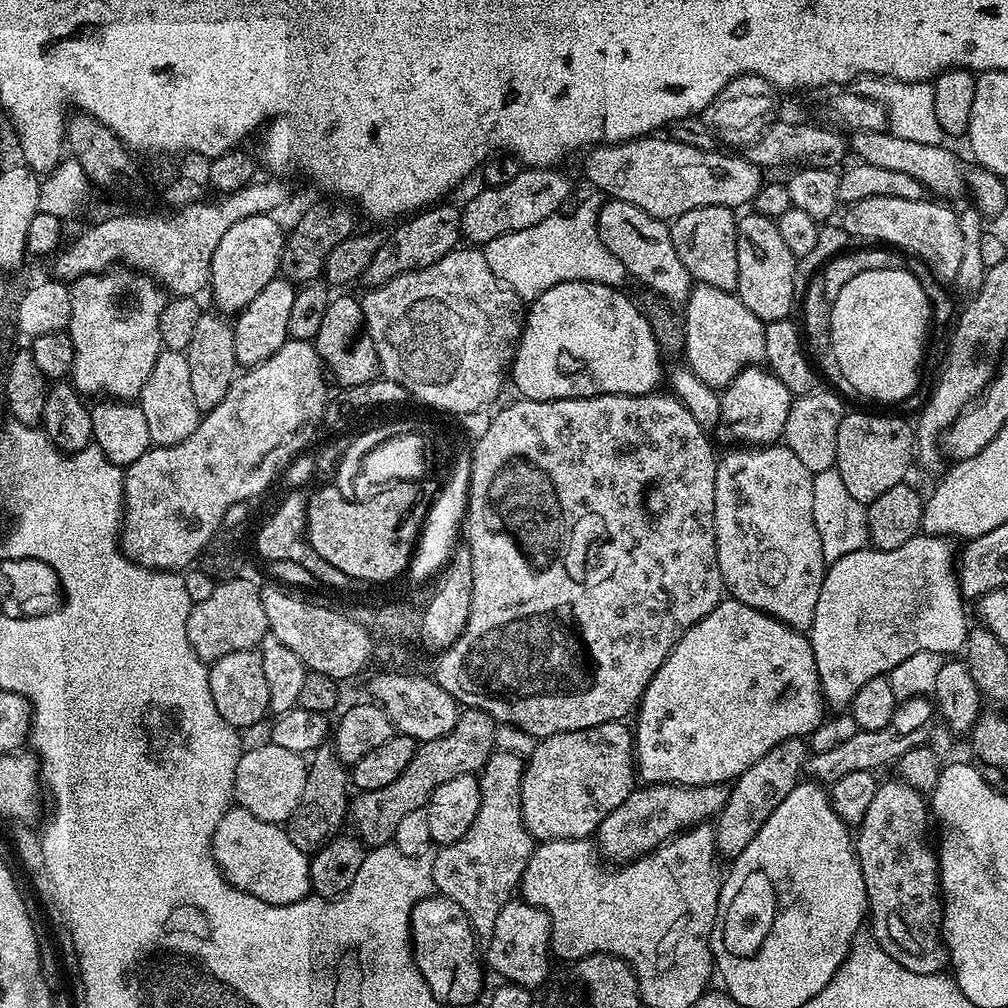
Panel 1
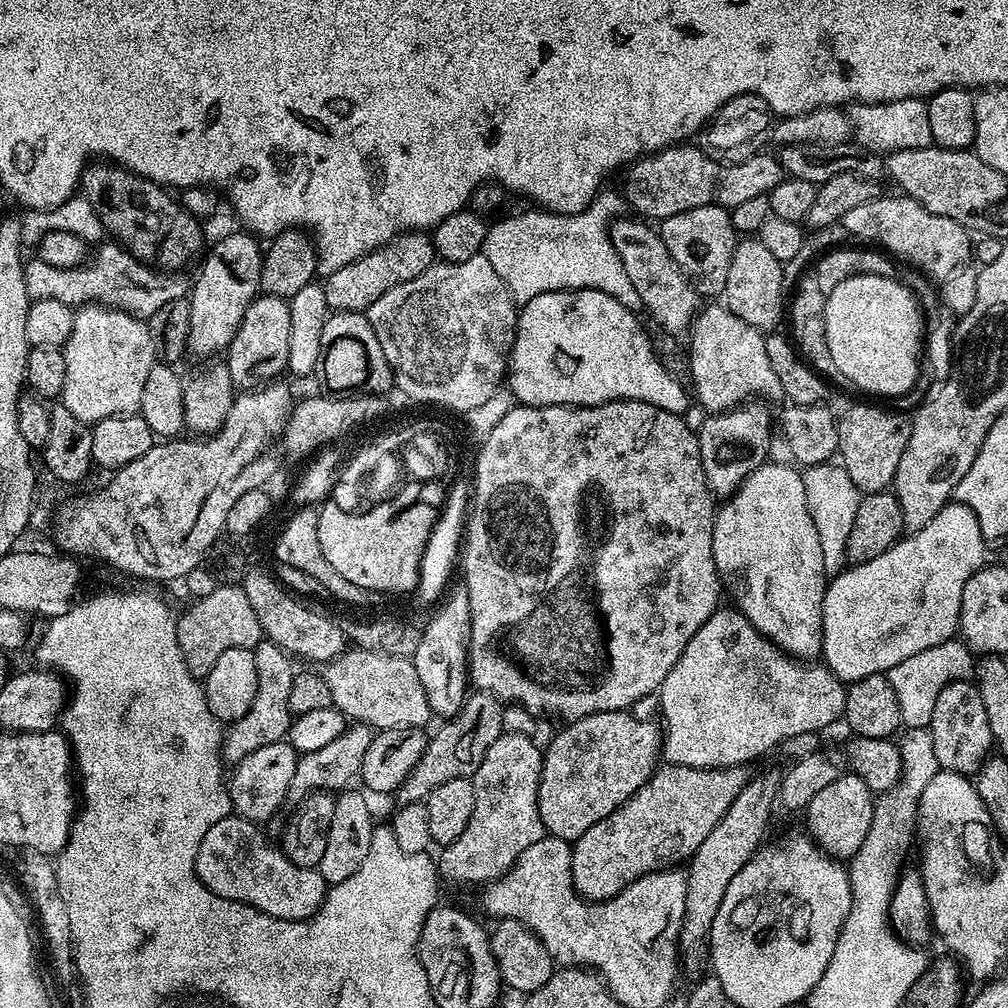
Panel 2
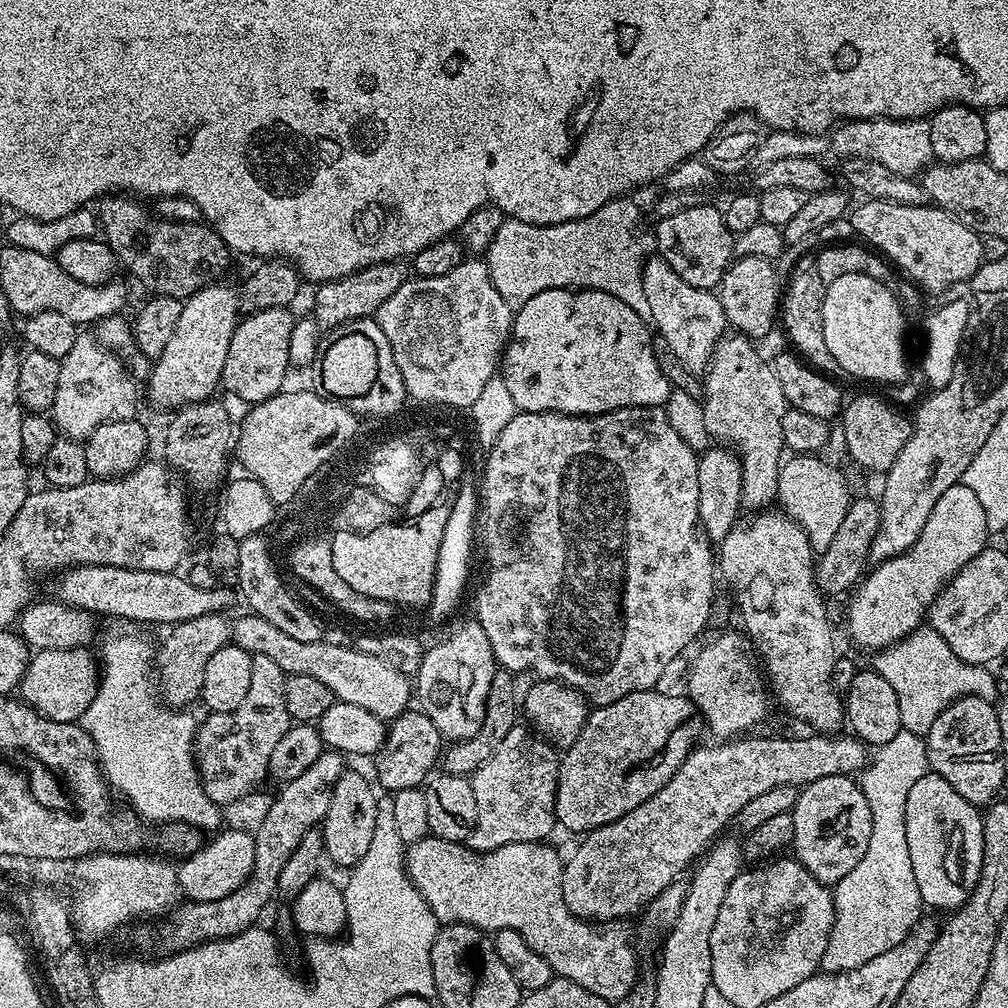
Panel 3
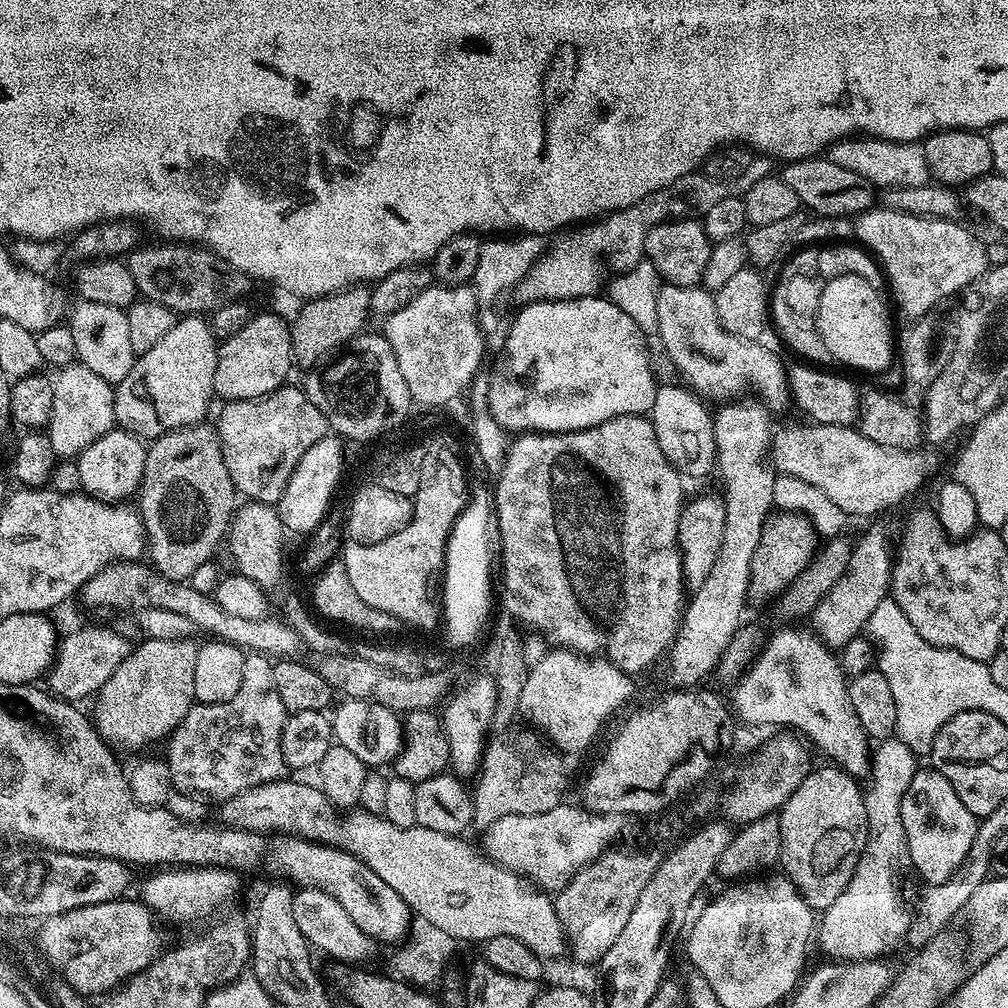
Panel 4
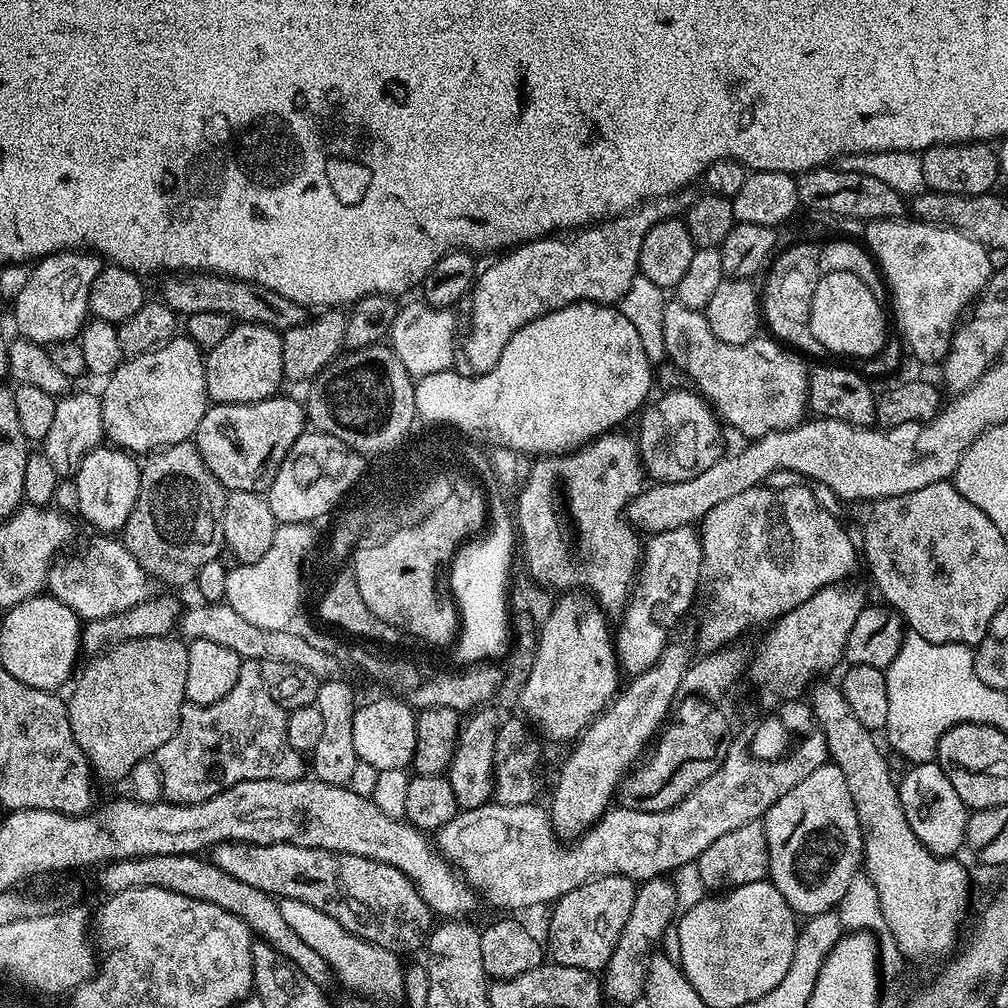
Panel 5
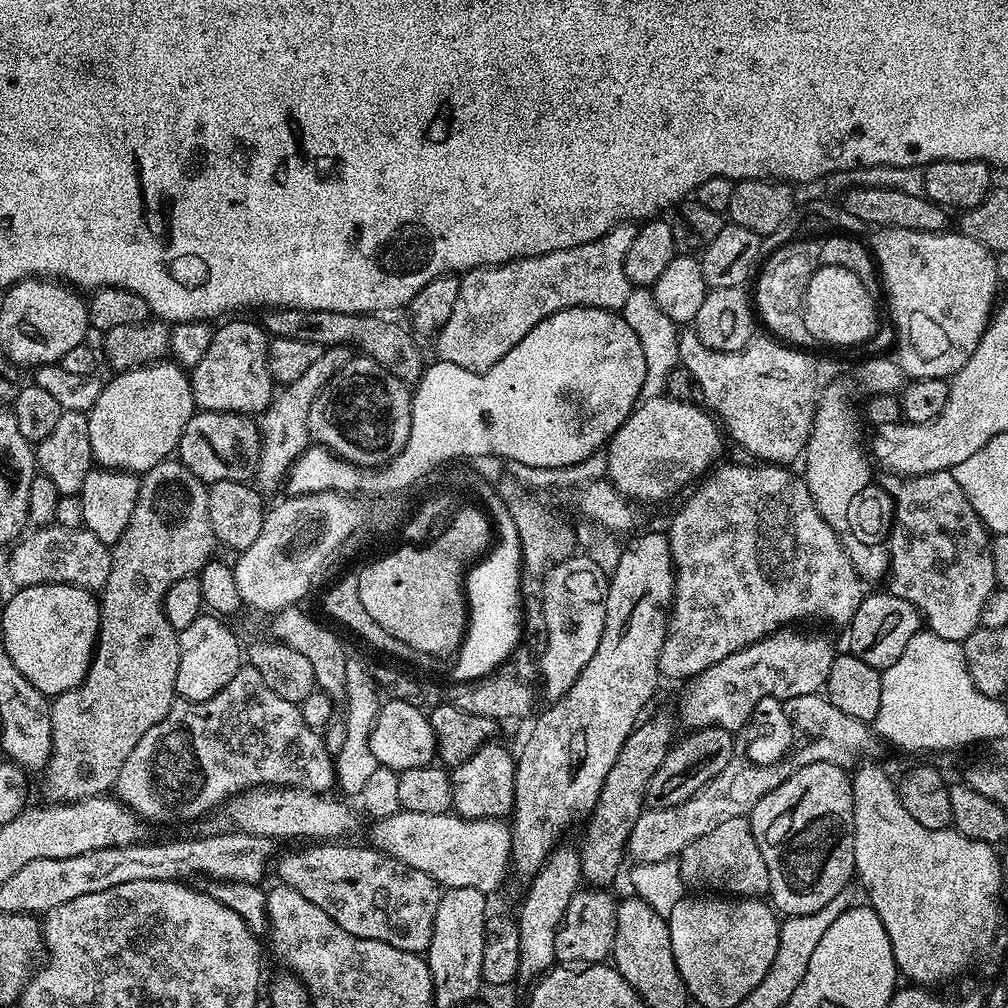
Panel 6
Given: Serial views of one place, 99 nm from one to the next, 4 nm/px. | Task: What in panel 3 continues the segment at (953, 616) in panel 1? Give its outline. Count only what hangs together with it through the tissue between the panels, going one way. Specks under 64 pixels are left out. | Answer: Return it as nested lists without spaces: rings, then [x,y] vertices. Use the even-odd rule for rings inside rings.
[[[963,482],[950,486],[950,490],[938,498],[934,510],[930,510],[930,518],[926,518],[918,542],[902,555],[875,565],[861,579],[848,604],[848,632],[853,642],[871,650],[889,648],[921,627],[940,591],[970,558],[989,547],[988,539],[986,510],[982,510],[982,502],[978,502],[974,490]]]

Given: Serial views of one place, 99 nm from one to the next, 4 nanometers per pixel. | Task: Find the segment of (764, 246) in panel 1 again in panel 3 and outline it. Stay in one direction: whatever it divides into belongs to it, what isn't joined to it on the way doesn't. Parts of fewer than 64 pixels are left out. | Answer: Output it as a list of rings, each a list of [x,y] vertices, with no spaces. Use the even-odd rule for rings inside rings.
[[[741,256],[733,259],[720,280],[718,295],[729,325],[739,335],[746,336],[753,342],[760,342],[763,336],[771,334],[775,324],[777,327],[778,309],[782,303],[782,284],[773,261],[761,256]]]

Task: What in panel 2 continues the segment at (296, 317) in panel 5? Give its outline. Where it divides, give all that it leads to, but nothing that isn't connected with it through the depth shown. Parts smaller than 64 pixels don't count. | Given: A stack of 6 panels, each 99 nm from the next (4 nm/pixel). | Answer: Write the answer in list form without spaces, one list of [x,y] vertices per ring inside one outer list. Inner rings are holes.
[[[111,162],[89,163],[82,177],[82,194],[90,202],[90,206],[98,210],[98,218],[102,218],[105,233],[115,243],[123,244],[131,256],[144,264],[151,264],[165,272],[179,272],[187,269],[187,264],[196,255],[199,257],[205,251],[203,228],[205,225],[188,213],[171,191],[155,184],[153,180],[134,174],[128,168],[121,168]]]

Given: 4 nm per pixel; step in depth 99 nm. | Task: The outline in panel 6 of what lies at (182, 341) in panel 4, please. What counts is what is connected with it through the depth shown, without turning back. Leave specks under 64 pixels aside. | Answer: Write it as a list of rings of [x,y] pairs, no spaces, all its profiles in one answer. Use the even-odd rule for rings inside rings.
[[[165,358],[156,364],[147,364],[134,370],[117,372],[113,380],[101,387],[98,402],[86,414],[90,426],[90,450],[92,459],[99,467],[133,474],[149,472],[154,466],[169,459],[179,449],[182,430],[197,411],[192,393],[189,373],[171,359]]]

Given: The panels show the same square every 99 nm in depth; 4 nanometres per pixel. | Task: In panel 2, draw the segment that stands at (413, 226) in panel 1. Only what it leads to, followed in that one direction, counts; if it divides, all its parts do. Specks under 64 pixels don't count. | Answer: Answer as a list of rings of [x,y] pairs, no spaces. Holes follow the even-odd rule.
[[[427,231],[401,232],[376,251],[368,252],[362,258],[327,273],[322,280],[326,302],[332,312],[367,313],[368,307],[378,302],[386,290],[394,290],[394,286],[410,282],[410,278],[418,278],[418,274],[432,267],[437,260],[436,247]]]

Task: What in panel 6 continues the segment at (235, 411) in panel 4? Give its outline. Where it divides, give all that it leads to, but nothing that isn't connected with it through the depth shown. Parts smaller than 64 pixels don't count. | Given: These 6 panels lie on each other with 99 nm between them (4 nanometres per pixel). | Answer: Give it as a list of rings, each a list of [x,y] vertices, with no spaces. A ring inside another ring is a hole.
[[[193,412],[182,430],[178,459],[205,484],[223,480],[251,481],[260,461],[260,430],[257,421],[239,412]]]

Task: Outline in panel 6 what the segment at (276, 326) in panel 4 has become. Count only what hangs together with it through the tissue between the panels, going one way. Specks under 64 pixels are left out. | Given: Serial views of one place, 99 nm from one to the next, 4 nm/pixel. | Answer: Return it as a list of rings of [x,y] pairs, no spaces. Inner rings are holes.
[[[240,318],[229,319],[224,322],[229,324],[217,327],[213,331],[210,347],[206,350],[202,362],[190,369],[192,393],[197,409],[205,412],[239,412],[242,416],[255,417],[271,406],[274,395],[274,381],[268,365],[270,337],[259,323],[251,324],[248,320],[236,319]]]

